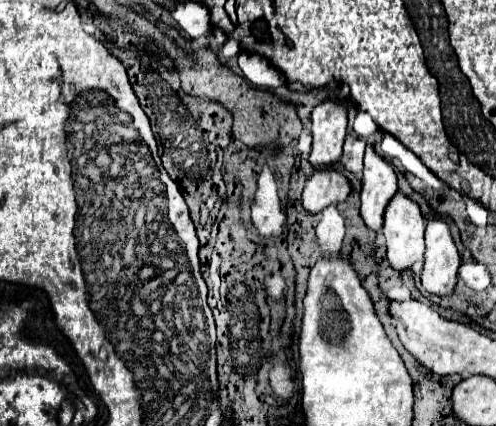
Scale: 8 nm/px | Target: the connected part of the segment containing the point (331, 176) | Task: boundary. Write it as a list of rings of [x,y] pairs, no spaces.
[[[315,171],[313,177],[307,179],[301,201],[303,209],[311,215],[321,213],[329,205],[339,205],[347,199],[351,191],[349,181],[337,171]]]

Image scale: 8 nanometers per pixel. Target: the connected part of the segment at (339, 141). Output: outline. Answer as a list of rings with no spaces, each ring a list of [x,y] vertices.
[[[325,101],[311,113],[313,151],[309,163],[315,169],[331,169],[343,155],[347,131],[347,111],[337,101]]]

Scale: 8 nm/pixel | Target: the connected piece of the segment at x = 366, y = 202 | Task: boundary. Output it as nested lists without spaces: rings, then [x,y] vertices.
[[[369,145],[361,179],[361,219],[369,231],[379,233],[389,201],[397,193],[397,175],[389,161],[379,157]]]

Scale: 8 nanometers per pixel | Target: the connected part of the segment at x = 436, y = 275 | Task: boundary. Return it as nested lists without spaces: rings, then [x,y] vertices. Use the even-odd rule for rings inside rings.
[[[433,219],[427,223],[425,245],[425,265],[421,273],[423,287],[433,297],[453,295],[461,259],[449,233],[449,225],[443,219]]]

